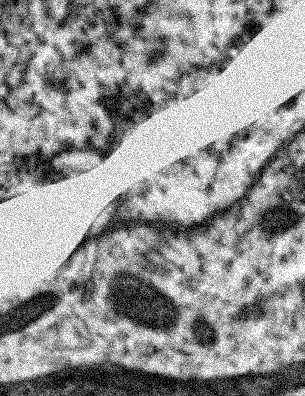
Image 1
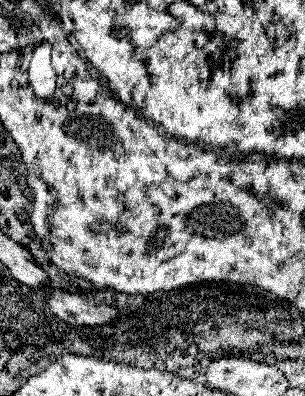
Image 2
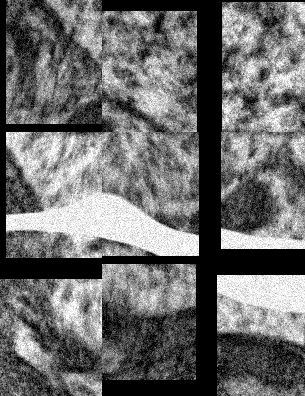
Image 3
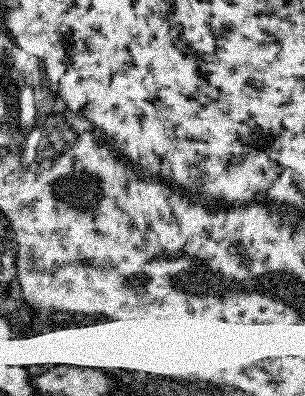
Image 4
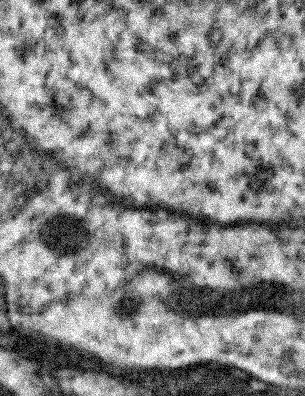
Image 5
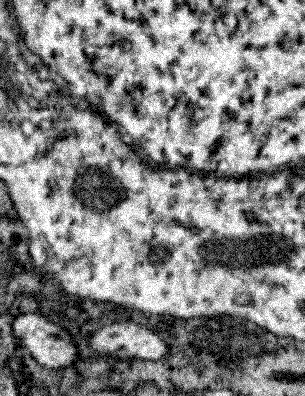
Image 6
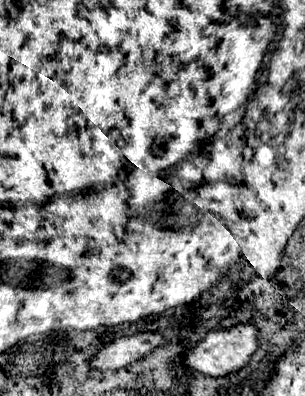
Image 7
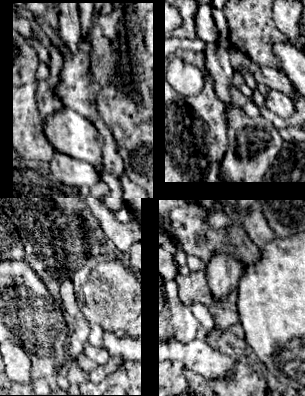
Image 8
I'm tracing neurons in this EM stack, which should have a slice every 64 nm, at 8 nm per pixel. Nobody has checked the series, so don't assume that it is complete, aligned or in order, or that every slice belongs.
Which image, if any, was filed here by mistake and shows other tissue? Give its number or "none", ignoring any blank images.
8

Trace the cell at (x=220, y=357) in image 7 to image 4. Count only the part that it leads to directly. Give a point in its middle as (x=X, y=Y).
(x=9, y=376)

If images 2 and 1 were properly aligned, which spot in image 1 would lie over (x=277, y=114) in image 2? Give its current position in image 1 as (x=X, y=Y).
(x=58, y=160)

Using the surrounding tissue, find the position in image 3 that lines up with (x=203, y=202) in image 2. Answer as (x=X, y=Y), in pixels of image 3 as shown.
(x=229, y=190)

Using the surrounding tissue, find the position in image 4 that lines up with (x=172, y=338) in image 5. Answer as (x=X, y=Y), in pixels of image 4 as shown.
(x=177, y=306)

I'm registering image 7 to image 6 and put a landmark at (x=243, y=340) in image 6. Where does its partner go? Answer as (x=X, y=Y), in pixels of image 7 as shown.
(x=28, y=357)

